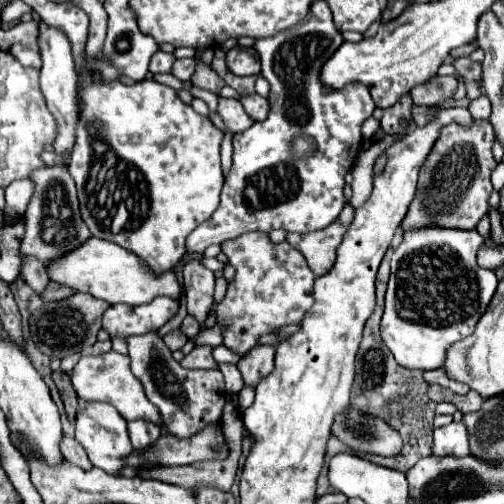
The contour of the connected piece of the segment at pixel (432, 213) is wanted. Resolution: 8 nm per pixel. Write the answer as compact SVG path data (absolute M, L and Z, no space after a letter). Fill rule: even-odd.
M474 120L470 128L462 128L462 124L448 124L442 128L426 164L420 170L418 192L408 208L402 228L476 228L476 224L488 214L488 200L492 194L490 172L496 166L492 144L494 130L488 120Z

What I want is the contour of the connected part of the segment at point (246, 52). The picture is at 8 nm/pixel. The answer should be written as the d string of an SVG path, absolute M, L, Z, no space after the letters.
M234 46L226 52L226 66L236 76L256 76L260 74L260 60L254 48Z

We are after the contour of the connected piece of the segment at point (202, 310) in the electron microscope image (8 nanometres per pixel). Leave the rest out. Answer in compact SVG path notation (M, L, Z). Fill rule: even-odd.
M188 260L182 266L184 276L184 298L188 306L188 314L198 318L200 324L204 324L208 312L214 306L212 294L214 294L214 272L208 270L202 260Z

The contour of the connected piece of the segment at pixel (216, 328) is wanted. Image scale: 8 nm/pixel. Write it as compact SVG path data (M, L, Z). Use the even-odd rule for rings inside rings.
M216 322L212 328L208 328L206 332L200 332L194 336L196 344L212 344L212 346L220 346L222 344L222 326Z

